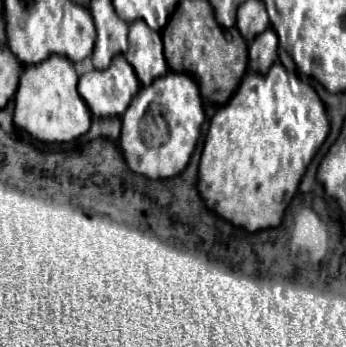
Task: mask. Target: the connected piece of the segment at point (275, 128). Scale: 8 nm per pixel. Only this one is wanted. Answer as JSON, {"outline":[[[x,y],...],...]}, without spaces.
{"outline":[[[276,61],[266,75],[248,71],[232,99],[220,107],[210,121],[198,169],[200,197],[214,213],[248,231],[278,227],[288,201],[294,197],[306,167],[324,143],[328,131],[330,121],[322,101],[295,72],[288,71],[280,61]]]}

